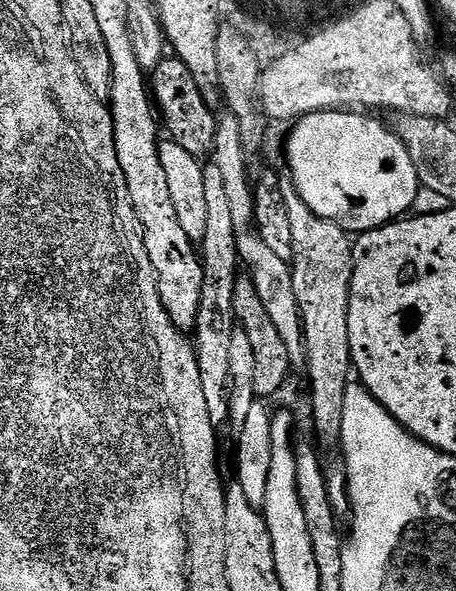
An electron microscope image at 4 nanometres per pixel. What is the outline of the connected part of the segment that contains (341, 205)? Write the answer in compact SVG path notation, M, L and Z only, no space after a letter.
M347 110L338 111L316 111L313 115L306 115L295 120L292 136L288 139L288 167L292 170L290 182L292 186L298 189L298 193L302 197L302 201L306 201L306 205L310 205L310 209L314 209L314 213L323 219L334 221L340 227L349 233L363 233L365 231L373 231L376 227L385 227L387 223L391 223L401 217L407 216L412 211L414 205L414 197L420 192L420 178L414 169L414 161L410 161L410 153L406 149L406 145L391 126L379 123L376 119L367 119L364 113L349 113Z

